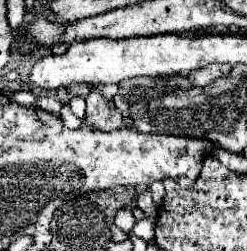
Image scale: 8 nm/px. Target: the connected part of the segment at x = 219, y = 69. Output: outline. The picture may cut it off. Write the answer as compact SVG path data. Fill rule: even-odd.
M209 65L209 67L205 67L205 69L199 69L199 71L189 73L189 79L191 79L193 85L207 85L209 81L217 79L219 75L229 73L229 69L231 69L231 67L227 67L227 65Z

